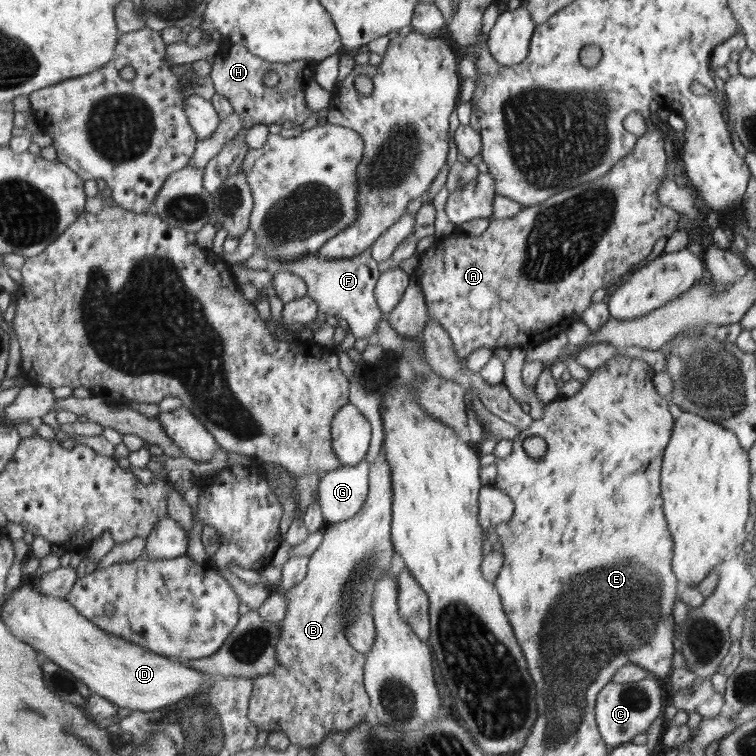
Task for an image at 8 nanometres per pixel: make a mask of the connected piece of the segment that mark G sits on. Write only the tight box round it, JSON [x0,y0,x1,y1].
[317,463,369,524]

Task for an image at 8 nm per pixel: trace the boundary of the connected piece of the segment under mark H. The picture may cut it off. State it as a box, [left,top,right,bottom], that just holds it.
[210,43,312,130]

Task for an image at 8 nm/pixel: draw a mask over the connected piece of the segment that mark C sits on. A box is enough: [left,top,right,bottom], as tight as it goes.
[596,677,663,749]

